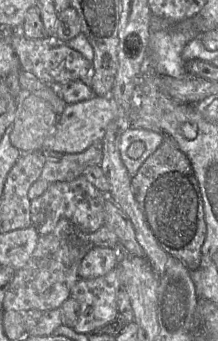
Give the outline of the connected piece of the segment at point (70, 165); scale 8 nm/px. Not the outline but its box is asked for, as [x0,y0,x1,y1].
[28,141,102,201]

